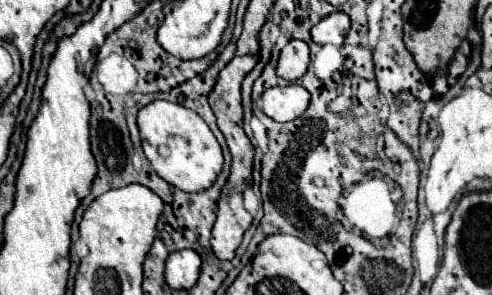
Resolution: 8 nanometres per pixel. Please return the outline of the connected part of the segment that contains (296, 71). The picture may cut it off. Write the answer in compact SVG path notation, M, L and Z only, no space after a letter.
M289 41L281 55L279 55L279 65L277 65L277 75L283 77L285 81L297 81L307 73L309 65L309 45L305 41Z

